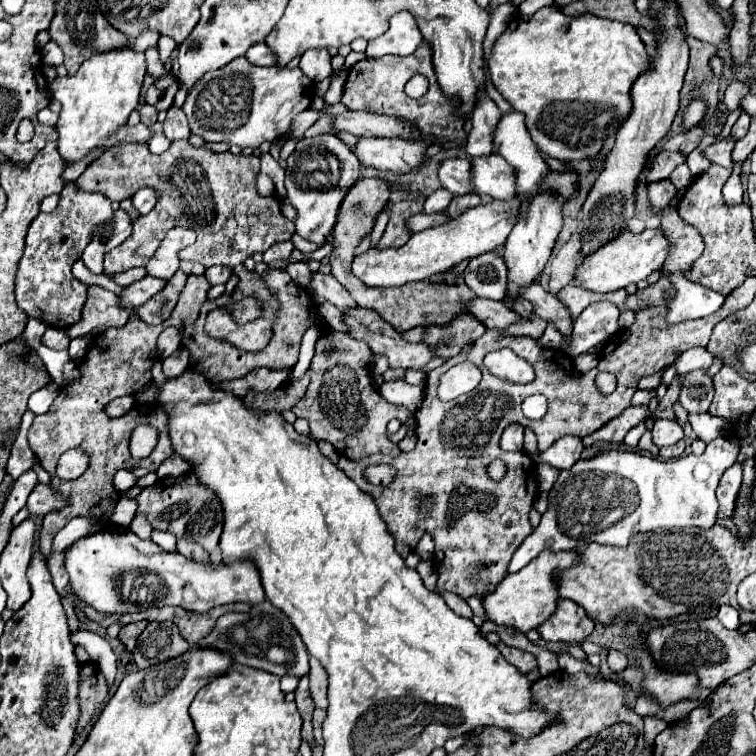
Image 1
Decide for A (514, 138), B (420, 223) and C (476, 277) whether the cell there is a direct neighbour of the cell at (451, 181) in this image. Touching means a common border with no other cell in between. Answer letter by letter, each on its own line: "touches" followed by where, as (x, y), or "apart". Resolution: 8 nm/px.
A: apart
B: apart
C: apart

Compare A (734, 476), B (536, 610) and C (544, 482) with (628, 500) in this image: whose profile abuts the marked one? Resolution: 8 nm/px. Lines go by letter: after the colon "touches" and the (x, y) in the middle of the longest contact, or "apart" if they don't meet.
A: touches (717, 487)
B: touches (539, 555)
C: touches (554, 482)

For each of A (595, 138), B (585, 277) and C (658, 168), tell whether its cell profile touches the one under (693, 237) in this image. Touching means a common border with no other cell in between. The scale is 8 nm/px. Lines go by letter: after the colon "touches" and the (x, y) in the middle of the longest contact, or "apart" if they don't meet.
A: apart
B: touches (669, 244)
C: apart

